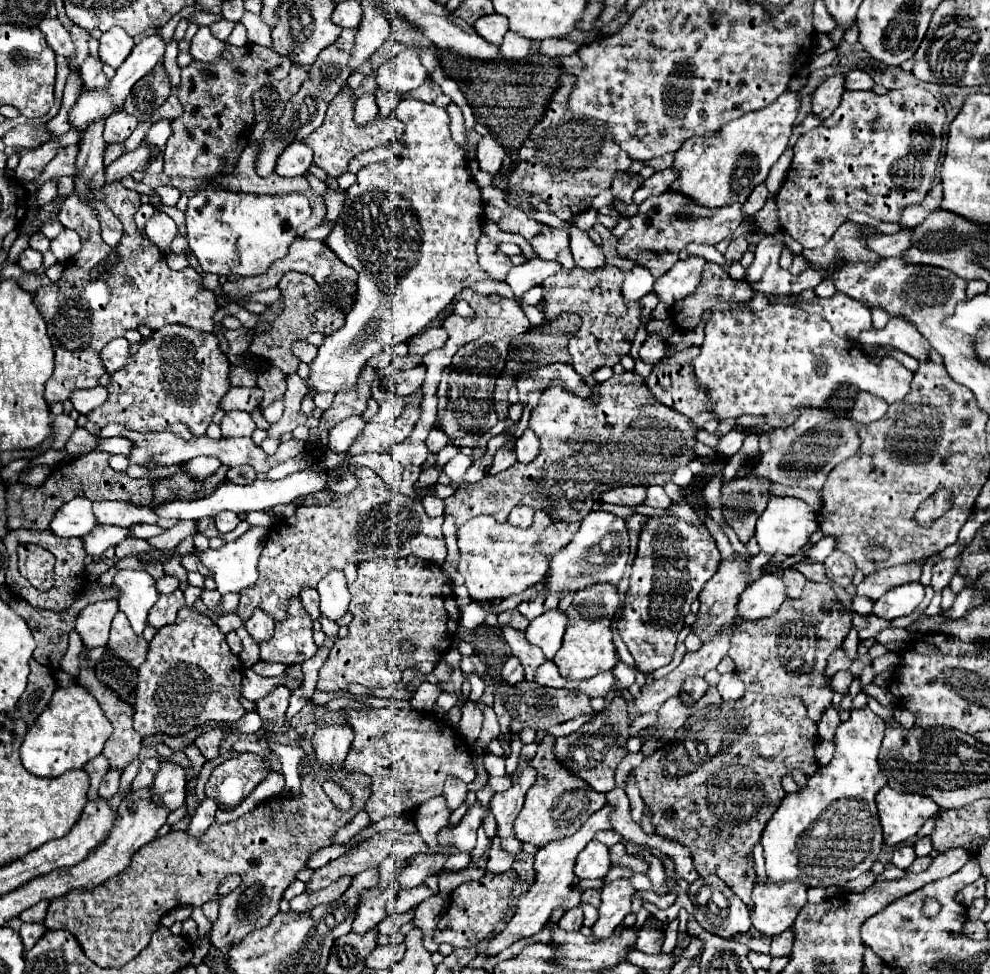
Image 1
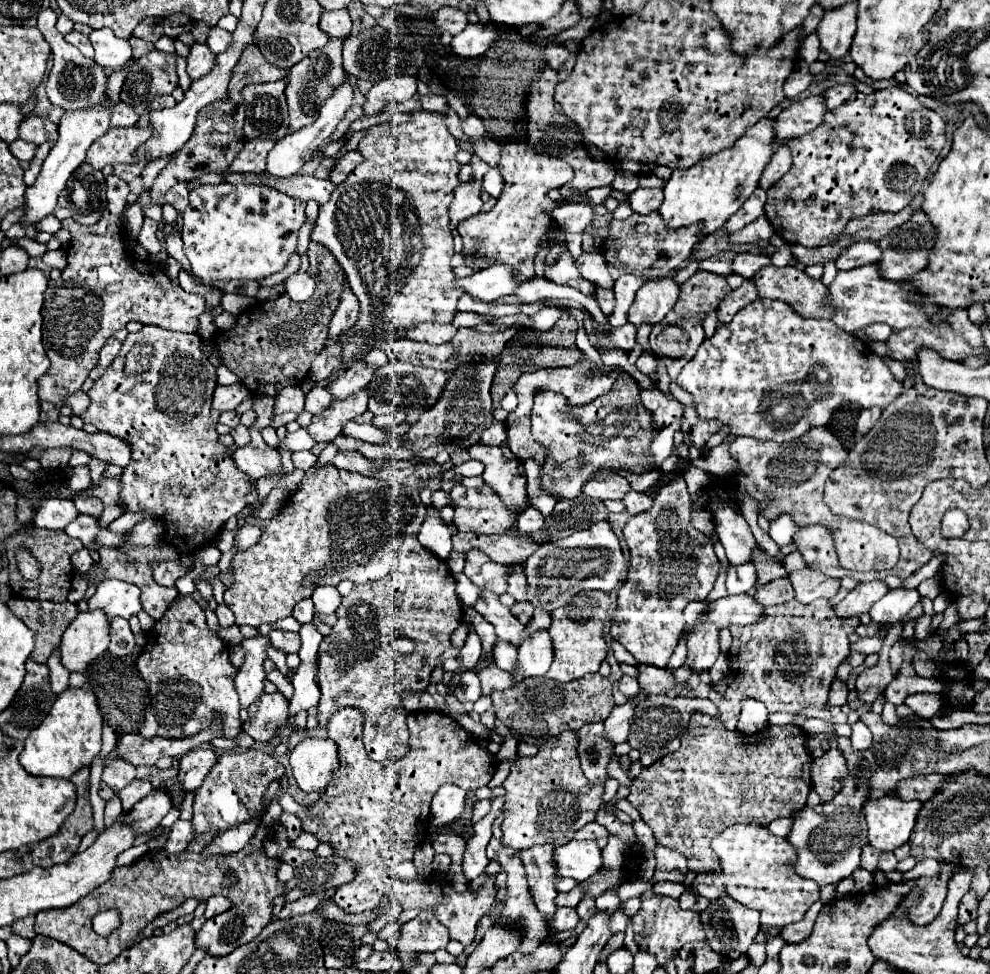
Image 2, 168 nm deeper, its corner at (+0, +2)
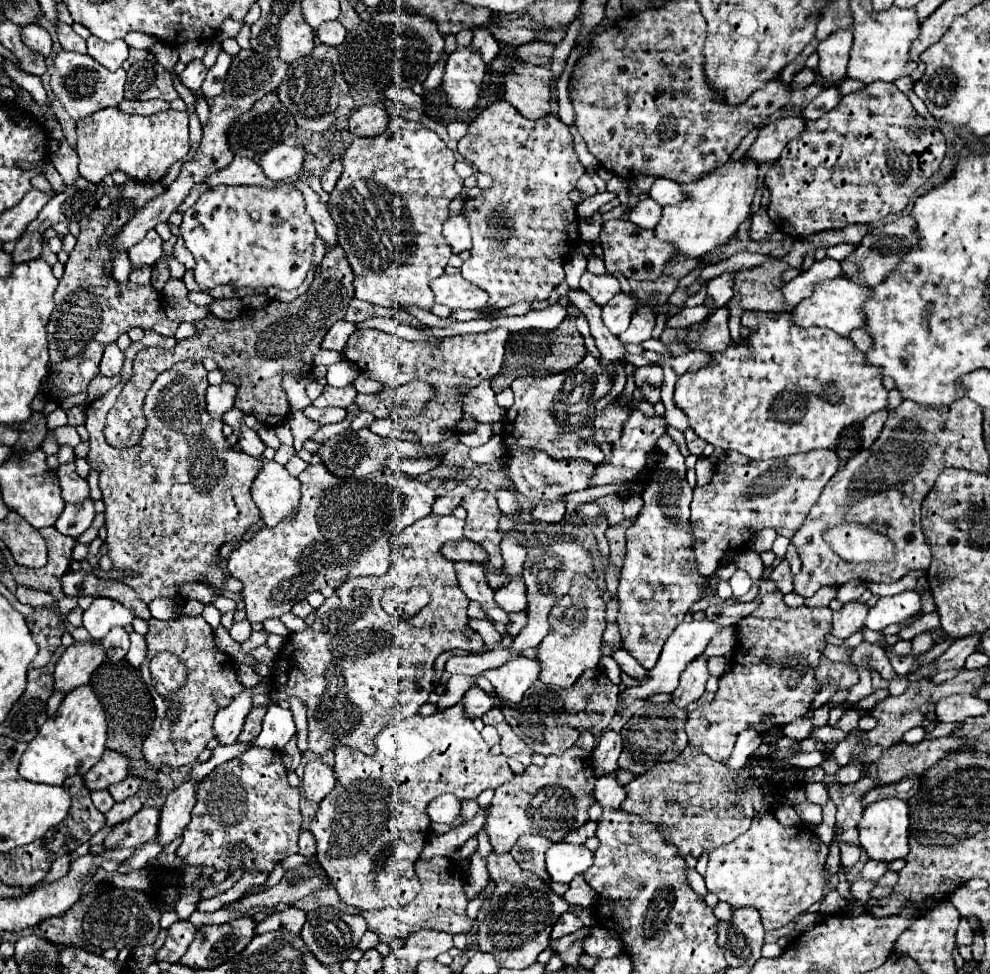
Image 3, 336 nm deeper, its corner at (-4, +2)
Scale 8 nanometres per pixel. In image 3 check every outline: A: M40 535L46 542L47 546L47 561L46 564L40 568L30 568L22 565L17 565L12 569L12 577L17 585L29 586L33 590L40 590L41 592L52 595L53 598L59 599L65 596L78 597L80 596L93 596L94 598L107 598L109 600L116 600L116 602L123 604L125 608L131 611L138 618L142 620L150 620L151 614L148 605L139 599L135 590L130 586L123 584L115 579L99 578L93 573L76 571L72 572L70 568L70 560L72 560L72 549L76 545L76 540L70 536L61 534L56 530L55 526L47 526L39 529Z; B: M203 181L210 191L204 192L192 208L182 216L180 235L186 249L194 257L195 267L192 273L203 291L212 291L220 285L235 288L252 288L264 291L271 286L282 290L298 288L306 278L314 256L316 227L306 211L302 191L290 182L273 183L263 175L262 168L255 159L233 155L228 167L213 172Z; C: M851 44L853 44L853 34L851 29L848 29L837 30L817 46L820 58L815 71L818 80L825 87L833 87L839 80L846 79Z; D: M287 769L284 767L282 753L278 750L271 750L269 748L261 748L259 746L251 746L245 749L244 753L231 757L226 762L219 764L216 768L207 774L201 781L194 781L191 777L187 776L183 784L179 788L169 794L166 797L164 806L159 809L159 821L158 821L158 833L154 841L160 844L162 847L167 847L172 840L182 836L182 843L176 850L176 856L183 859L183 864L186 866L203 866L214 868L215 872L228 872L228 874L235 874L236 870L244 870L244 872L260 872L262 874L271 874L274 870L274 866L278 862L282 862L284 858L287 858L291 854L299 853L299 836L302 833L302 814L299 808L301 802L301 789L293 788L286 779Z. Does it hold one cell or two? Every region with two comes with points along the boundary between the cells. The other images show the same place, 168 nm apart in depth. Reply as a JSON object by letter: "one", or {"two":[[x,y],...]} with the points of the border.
{"A":{"two":[[69,570],[60,579],[61,590],[65,594]]},"B":{"two":[[274,184],[271,187],[250,184],[226,185],[217,186],[210,191]]},"C":"one","D":{"two":[[199,781],[194,794],[194,804],[190,811],[190,819],[183,828],[182,835]]}}

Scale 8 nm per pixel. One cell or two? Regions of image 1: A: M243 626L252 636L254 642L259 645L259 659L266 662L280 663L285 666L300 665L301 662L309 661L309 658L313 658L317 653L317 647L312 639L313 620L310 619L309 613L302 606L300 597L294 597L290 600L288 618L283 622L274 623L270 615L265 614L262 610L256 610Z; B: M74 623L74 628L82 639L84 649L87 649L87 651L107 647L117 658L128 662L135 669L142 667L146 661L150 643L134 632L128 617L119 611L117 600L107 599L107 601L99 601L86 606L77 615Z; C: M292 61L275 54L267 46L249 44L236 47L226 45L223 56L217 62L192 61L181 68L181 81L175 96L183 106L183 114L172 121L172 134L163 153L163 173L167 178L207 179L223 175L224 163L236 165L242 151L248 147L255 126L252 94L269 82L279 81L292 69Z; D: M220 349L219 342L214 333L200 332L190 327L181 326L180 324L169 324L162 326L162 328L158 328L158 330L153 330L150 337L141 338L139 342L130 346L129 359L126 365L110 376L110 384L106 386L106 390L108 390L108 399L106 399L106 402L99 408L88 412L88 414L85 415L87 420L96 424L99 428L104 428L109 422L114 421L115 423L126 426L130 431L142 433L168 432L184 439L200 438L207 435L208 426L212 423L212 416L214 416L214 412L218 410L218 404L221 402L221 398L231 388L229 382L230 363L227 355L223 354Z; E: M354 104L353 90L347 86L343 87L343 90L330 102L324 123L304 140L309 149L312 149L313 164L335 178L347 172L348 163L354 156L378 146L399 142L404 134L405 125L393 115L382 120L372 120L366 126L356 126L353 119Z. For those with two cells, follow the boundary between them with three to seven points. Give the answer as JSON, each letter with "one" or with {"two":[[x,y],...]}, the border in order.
{"A":{"two":[[275,623],[271,637],[260,645]]},"B":{"two":[[118,610],[111,620],[107,646]]},"C":"one","D":"one","E":"one"}

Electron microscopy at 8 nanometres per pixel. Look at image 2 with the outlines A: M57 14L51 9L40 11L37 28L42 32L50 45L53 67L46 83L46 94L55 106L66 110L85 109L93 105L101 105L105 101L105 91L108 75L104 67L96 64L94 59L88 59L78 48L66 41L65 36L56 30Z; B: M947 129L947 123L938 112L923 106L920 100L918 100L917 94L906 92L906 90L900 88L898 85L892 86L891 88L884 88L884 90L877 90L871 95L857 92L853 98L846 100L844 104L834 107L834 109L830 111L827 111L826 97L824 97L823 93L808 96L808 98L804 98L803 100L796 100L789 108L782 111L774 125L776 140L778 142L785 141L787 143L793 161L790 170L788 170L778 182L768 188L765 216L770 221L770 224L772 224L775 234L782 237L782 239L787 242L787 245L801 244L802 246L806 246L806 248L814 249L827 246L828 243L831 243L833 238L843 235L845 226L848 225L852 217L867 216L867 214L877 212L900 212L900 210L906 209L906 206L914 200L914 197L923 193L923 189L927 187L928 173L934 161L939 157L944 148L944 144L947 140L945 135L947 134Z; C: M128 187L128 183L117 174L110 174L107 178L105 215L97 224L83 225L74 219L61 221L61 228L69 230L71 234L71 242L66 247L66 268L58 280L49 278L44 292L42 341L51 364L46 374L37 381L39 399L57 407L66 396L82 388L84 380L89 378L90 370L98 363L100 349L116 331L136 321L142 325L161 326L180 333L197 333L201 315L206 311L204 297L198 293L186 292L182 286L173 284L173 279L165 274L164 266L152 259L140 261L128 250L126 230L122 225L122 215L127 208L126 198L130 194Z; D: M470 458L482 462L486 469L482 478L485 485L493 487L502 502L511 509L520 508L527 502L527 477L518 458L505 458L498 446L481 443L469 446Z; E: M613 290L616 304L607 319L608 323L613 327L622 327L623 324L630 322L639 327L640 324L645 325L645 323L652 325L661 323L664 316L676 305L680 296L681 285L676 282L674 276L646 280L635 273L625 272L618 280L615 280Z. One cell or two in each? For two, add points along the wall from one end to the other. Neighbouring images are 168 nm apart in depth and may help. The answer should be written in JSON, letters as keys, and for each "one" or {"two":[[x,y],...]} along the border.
{"A":"one","B":{"two":[[827,111],[822,121],[816,127],[801,135],[791,137],[786,142]]},"C":"one","D":"one","E":{"two":[[646,280],[637,290],[634,301],[629,307],[627,315],[629,321]]}}

